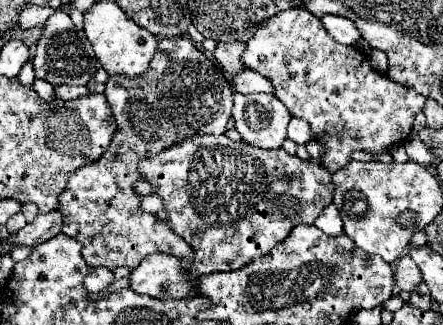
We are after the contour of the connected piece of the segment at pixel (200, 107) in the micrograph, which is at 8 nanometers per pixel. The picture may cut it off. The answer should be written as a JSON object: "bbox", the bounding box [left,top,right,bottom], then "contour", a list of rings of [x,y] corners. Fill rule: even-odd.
{"bbox":[59,37,233,271],"contour":[[[177,37],[159,39],[157,53],[145,77],[137,77],[137,81],[109,77],[105,97],[119,129],[99,161],[69,175],[67,187],[59,195],[59,211],[63,215],[61,233],[83,245],[81,253],[89,267],[133,269],[147,255],[169,253],[179,257],[187,271],[193,261],[193,249],[167,223],[139,209],[141,199],[133,193],[133,183],[141,179],[137,163],[141,157],[157,155],[161,149],[181,143],[187,137],[225,133],[233,107],[233,87],[221,73],[221,67],[205,57],[191,39]]]}

